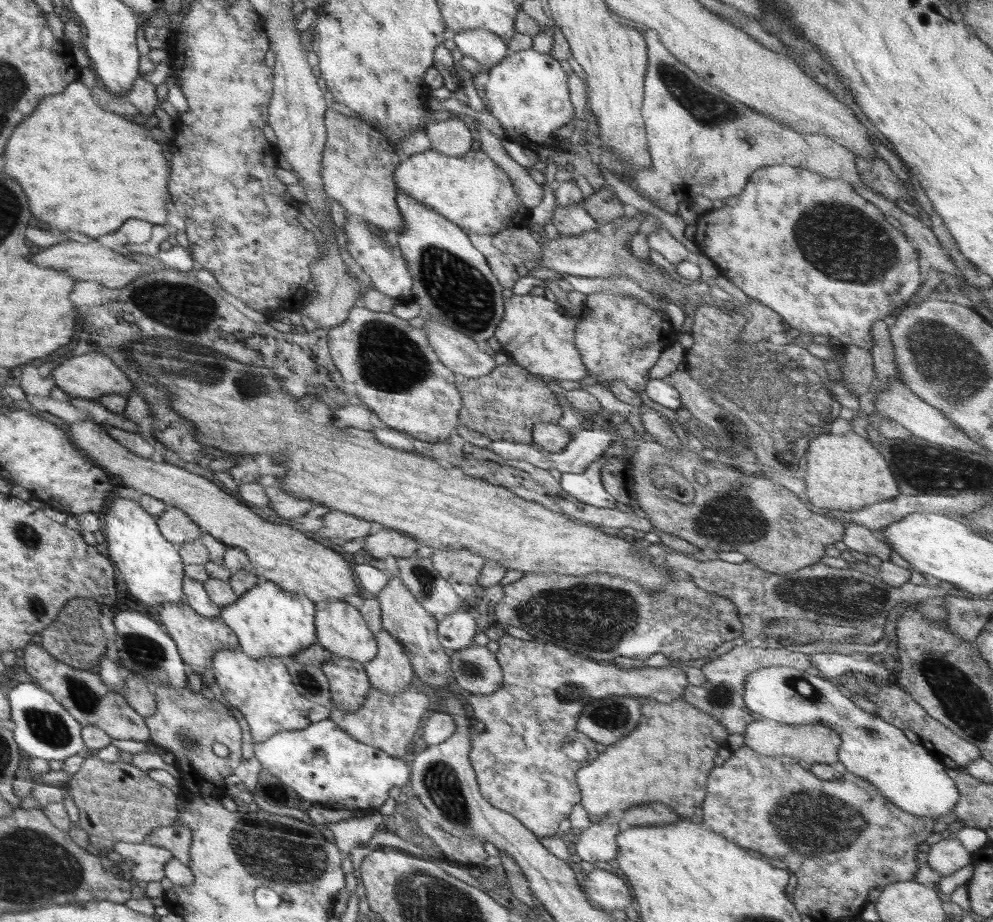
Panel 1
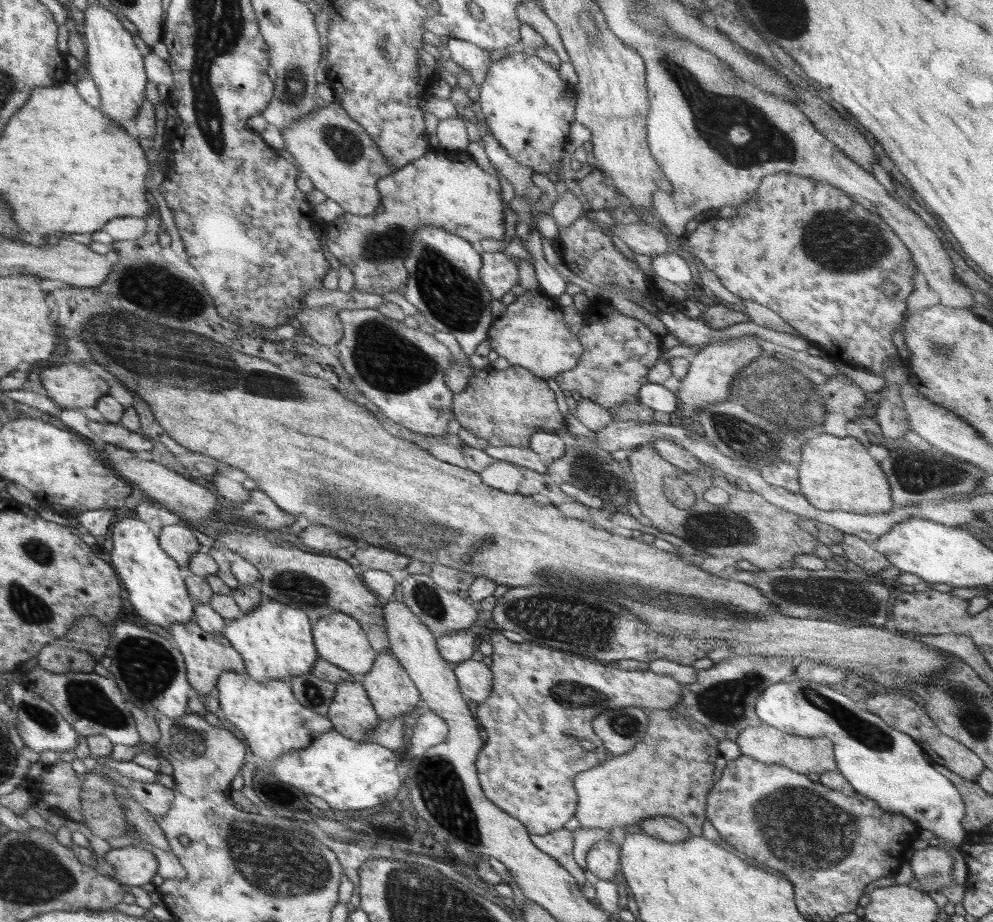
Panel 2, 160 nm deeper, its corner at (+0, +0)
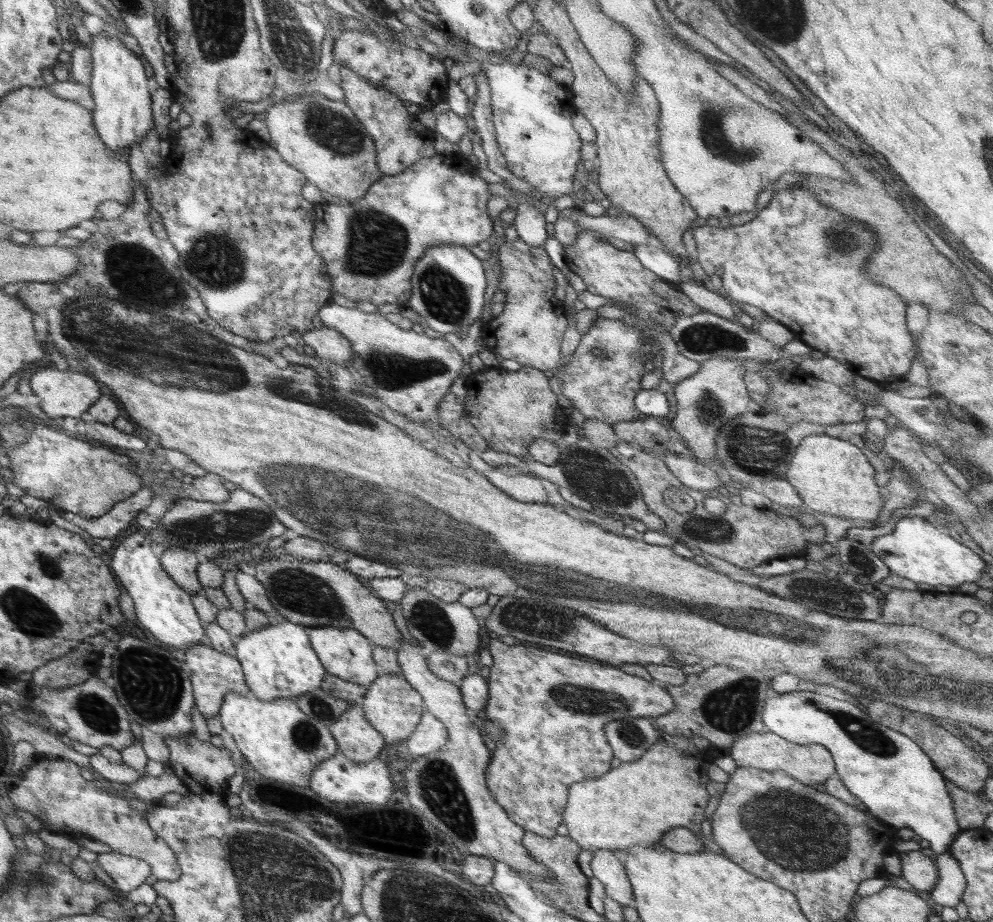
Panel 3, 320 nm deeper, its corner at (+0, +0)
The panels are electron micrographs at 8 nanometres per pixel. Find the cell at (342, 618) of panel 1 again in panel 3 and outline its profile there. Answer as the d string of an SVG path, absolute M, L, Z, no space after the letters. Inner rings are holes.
M335 626L313 628L310 635L312 647L330 674L365 687L379 677L380 672L373 659L373 646L355 628L336 628Z

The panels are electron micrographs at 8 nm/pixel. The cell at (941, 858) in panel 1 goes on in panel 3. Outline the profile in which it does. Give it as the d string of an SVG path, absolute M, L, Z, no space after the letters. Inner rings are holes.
M918 852L898 854L902 865L902 878L912 885L917 892L926 894L934 890L938 882L938 869L935 865L936 857L928 857Z

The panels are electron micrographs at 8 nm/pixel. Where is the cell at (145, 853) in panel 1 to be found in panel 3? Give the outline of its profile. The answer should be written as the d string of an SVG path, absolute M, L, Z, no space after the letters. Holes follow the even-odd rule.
M112 851L110 854L98 854L97 860L99 867L110 876L113 884L121 892L131 892L145 884L152 871L148 862L123 853Z

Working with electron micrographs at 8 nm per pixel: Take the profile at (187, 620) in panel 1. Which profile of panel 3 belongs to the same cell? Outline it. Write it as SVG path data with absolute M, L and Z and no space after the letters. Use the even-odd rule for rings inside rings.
M207 641L198 644L188 644L185 653L188 668L192 669L192 686L195 688L196 708L204 718L218 715L223 700L229 692L243 693L246 696L250 689L246 683L243 667L237 657L231 653L214 649Z

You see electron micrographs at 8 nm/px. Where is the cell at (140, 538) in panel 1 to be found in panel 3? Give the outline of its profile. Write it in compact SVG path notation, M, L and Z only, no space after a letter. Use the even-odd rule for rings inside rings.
M130 533L124 537L116 547L111 563L116 576L119 576L130 598L133 598L138 621L150 630L155 641L178 650L187 648L188 644L207 641L206 630L195 608L194 597L160 566L158 558L150 550L150 544L142 534Z

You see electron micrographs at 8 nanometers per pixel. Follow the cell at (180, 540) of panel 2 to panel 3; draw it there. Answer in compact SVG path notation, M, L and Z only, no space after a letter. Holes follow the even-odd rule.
M173 546L162 553L161 559L163 568L191 596L203 590L197 577L197 566L200 563L197 554L184 550L181 546Z

